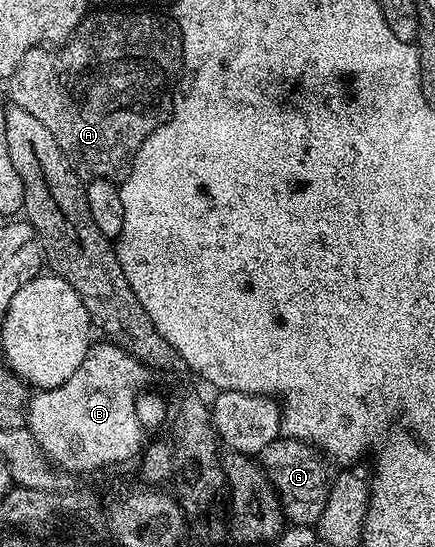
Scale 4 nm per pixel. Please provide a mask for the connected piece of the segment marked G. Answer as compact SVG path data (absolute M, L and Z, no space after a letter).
M279 437L273 439L268 445L264 445L260 462L262 471L269 477L271 485L276 489L285 522L300 527L317 524L320 513L324 511L324 501L328 501L330 492L328 475L326 479L327 464L323 456L309 443Z

